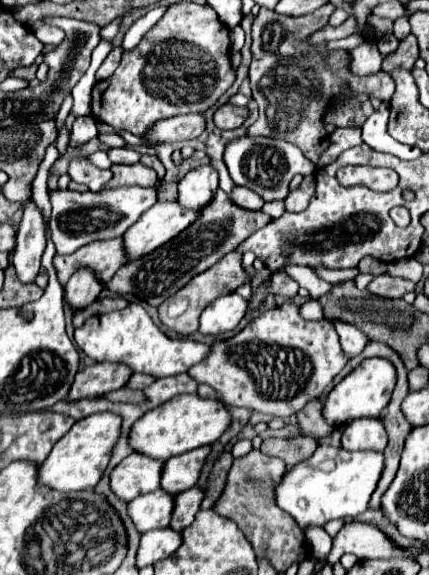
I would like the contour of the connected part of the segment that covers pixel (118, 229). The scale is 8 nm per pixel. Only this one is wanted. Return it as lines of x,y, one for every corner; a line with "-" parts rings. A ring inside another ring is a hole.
116,187
104,191
70,191
70,189
54,189
48,191
52,203
50,217
50,233
52,243
56,245
58,255
70,255
76,249
104,239
116,239
126,233
130,225
134,225
144,211
148,211
156,203
154,187

